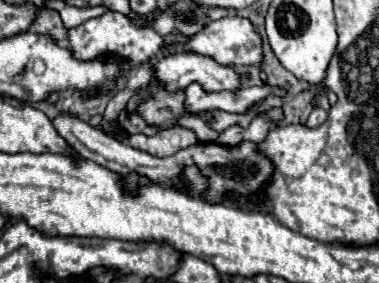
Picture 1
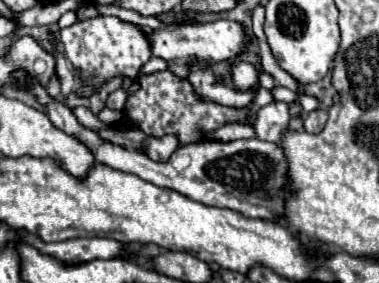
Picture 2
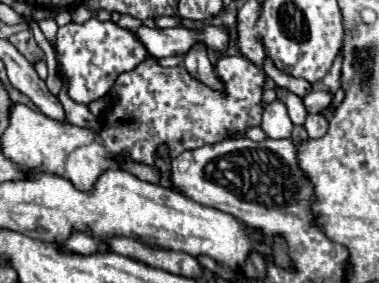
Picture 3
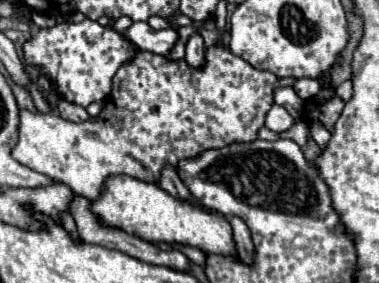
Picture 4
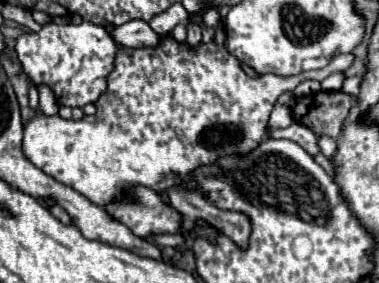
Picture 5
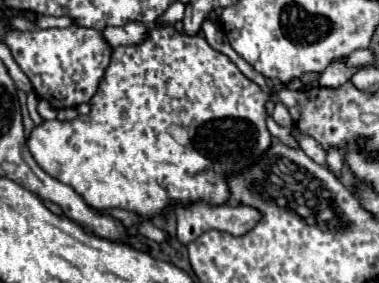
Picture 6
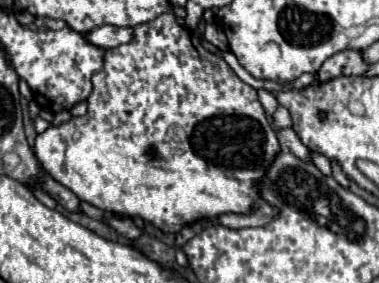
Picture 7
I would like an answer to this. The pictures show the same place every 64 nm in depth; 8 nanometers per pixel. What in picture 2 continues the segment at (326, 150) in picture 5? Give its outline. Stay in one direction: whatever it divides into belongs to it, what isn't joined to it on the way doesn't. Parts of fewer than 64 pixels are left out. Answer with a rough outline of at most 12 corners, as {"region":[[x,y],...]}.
{"region":[[312,110],[304,120],[306,132],[320,132],[328,114]]}

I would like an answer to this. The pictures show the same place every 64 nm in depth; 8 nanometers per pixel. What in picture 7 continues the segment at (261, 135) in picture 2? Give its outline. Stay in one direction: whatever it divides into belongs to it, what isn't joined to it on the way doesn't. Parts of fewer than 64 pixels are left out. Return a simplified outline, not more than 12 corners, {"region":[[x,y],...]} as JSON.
{"region":[[286,108],[274,112],[276,128],[292,126]]}

